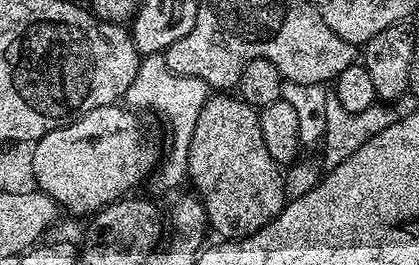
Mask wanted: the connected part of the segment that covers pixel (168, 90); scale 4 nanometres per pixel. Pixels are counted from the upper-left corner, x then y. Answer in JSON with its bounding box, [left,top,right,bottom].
[125,52,210,191]

